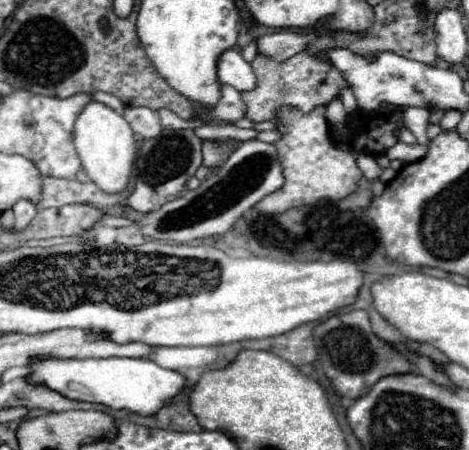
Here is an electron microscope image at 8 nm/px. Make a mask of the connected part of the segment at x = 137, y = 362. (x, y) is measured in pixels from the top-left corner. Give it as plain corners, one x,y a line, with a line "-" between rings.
46,359
32,363
32,383
44,383
68,399
102,403
110,409
126,409
140,415
152,415
184,387
184,377
162,369
150,359

